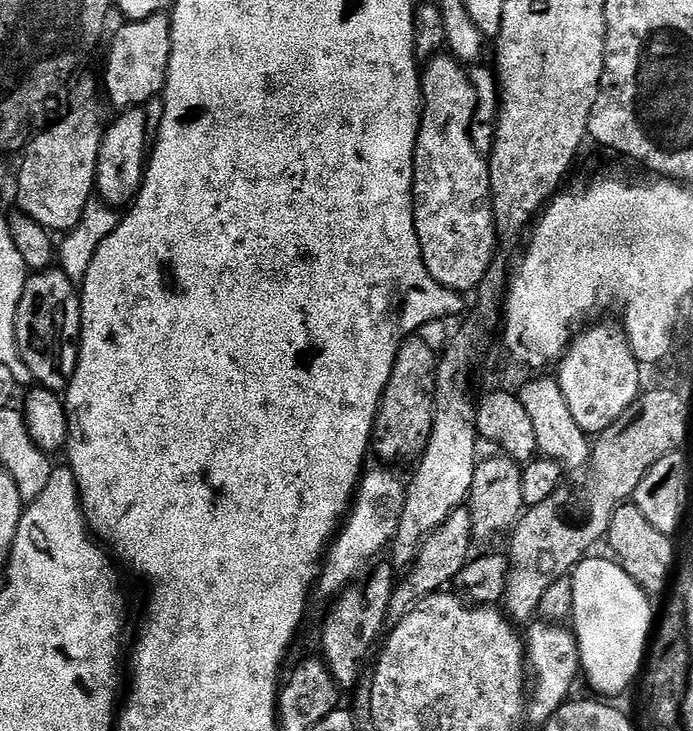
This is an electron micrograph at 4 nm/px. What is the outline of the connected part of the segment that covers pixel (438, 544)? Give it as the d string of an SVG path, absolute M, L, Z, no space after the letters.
M467 507L459 508L457 512L450 514L450 518L446 518L441 528L434 530L424 539L424 544L420 547L420 555L417 556L412 567L407 569L405 576L408 577L405 580L403 577L392 591L388 611L389 621L395 622L406 618L406 614L410 614L410 610L414 610L418 602L422 602L435 592L445 591L469 562L468 551L471 550L472 544L474 545L472 515Z

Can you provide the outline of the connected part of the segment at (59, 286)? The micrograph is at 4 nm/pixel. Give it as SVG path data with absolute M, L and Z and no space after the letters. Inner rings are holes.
M53 266L25 279L16 315L16 341L22 362L30 366L33 381L41 388L63 393L74 378L80 353L80 294L63 268Z

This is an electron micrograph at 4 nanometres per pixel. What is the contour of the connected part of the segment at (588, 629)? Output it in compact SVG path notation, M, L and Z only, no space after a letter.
M596 555L585 556L570 573L574 590L570 627L576 633L583 679L588 679L596 691L593 693L616 698L612 696L626 691L645 667L646 649L654 632L653 601L620 563L607 555Z

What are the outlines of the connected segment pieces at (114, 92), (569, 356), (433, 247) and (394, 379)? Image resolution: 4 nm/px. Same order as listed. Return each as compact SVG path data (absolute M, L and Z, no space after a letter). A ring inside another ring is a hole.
M161 14L145 20L130 20L121 25L108 48L102 88L111 107L113 104L116 110L127 110L143 106L163 93L172 53L172 21Z
M596 324L577 335L559 361L558 379L562 394L566 394L566 406L574 414L574 422L589 434L604 432L622 414L626 414L640 399L640 371L642 365L630 346L623 327L616 324Z
M441 54L435 56L432 60L423 65L422 75L420 77L420 95L424 98L424 107L420 114L420 129L416 139L416 149L414 150L414 182L412 183L412 201L414 202L414 226L418 234L418 242L422 250L422 258L426 270L443 283L444 287L452 292L461 294L471 293L479 288L484 275L488 273L494 257L498 252L498 241L496 238L496 223L494 222L494 210L492 209L492 186L490 184L490 174L488 173L488 160L482 153L476 149L476 144L472 141L472 119L476 116L476 92L477 85L472 83L469 69L461 64L455 56L451 54Z
M413 334L408 339L400 343L400 349L396 355L396 365L390 374L390 382L386 386L386 390L380 399L380 409L376 415L374 422L374 430L372 431L371 451L381 456L381 461L392 462L388 460L396 460L399 456L405 456L411 462L419 461L424 455L428 439L432 433L434 426L434 418L436 417L436 370L438 367L438 352L435 352L426 341L423 335Z

